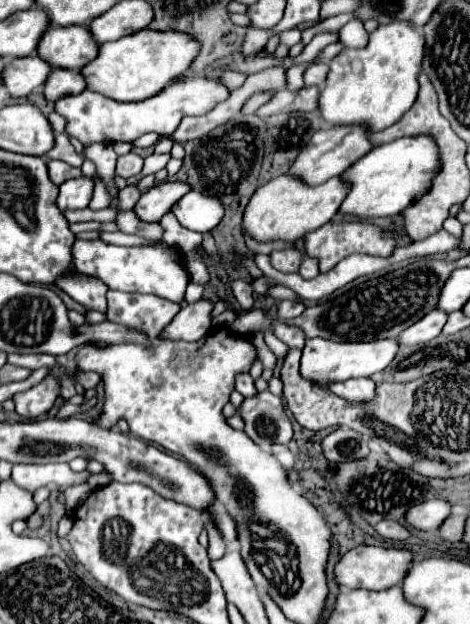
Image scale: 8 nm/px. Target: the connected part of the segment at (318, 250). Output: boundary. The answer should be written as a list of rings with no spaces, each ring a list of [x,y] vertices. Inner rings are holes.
[[[339,223],[339,225],[323,225],[321,229],[307,233],[307,255],[319,259],[319,271],[327,273],[331,271],[341,259],[345,259],[351,253],[367,253],[367,255],[379,255],[387,257],[395,249],[395,241],[389,233],[389,229],[381,229],[375,225],[365,225],[365,223]]]

